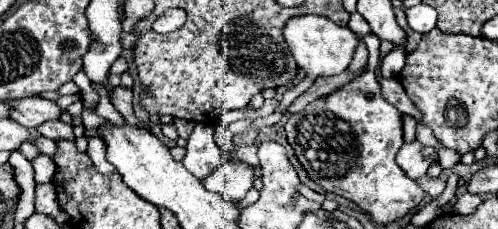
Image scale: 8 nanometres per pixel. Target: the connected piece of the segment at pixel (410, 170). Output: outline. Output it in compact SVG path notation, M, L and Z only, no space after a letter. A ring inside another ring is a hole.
M418 140L404 142L404 146L396 154L398 166L404 170L404 174L412 180L426 174L430 164L438 158L438 150L432 146L422 146Z

